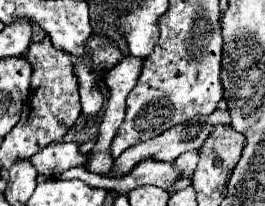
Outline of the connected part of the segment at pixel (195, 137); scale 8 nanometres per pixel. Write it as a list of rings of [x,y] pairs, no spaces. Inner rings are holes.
[[[216,111],[212,115],[206,115],[206,117],[196,117],[196,119],[190,119],[188,123],[180,123],[168,131],[164,131],[162,135],[154,137],[154,139],[148,139],[144,143],[138,143],[130,149],[126,149],[116,161],[114,161],[114,167],[112,167],[112,175],[114,177],[120,177],[120,175],[126,175],[132,171],[132,167],[140,161],[140,159],[146,159],[146,157],[152,157],[156,161],[174,161],[178,155],[186,153],[186,151],[196,151],[204,145],[204,141],[208,139],[208,135],[212,133],[212,129],[216,125],[230,125],[230,113],[228,111]]]

